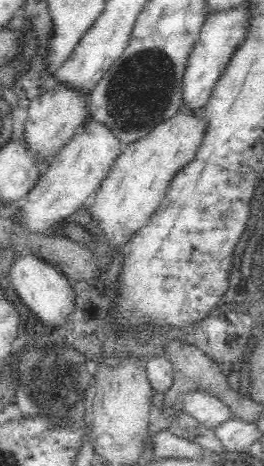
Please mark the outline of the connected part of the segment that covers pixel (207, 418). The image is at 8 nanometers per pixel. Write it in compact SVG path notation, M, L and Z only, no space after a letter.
M189 391L180 399L184 402L183 411L209 430L214 431L215 427L227 419L235 418L227 404L207 391Z

